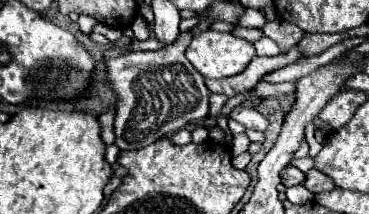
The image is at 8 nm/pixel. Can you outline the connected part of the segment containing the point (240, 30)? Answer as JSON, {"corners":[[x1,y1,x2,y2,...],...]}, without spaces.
{"corners":[[236,27,234,31,232,31,236,37,244,37,246,41,258,41,262,35,262,31,260,29,252,29,252,27]]}

